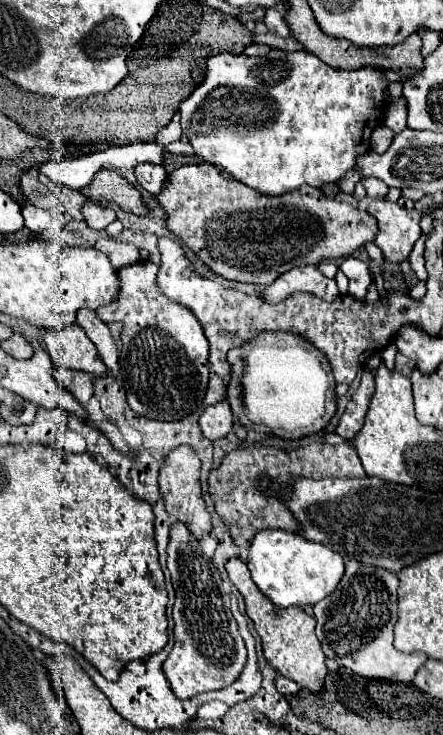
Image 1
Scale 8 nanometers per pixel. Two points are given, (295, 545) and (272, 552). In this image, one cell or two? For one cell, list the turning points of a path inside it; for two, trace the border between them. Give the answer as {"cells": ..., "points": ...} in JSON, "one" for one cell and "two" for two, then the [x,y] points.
{"cells":"one","points":[[283,548]]}

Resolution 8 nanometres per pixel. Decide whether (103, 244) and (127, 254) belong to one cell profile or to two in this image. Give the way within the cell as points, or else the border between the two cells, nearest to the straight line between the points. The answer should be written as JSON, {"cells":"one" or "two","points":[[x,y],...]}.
{"cells":"one","points":[[115,248]]}

